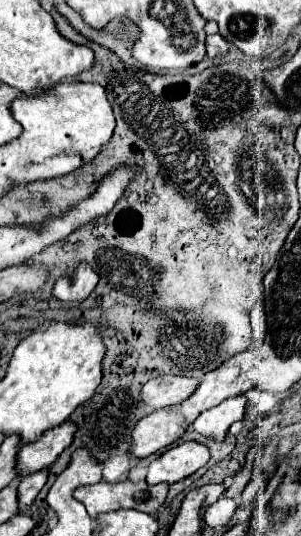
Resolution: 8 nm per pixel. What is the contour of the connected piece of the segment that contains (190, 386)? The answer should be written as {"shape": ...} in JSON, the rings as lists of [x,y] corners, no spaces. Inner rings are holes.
{"shape":[[[161,375],[145,383],[143,399],[147,405],[161,409],[169,405],[177,405],[193,395],[197,389],[199,379],[193,377],[179,377],[179,375]]]}

